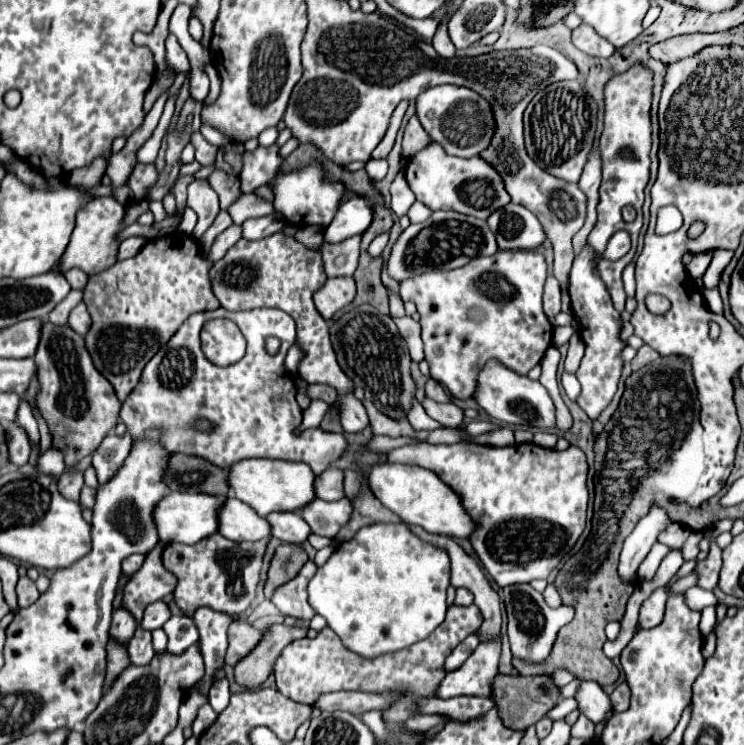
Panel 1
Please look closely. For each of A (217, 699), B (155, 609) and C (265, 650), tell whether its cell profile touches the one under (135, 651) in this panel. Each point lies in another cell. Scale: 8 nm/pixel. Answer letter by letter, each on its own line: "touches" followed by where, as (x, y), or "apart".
A: apart
B: touches (145, 629)
C: apart

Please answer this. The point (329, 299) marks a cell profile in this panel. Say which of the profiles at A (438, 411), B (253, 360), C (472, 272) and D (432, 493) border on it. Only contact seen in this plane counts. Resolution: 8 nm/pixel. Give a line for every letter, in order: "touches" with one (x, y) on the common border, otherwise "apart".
A: apart
B: apart
C: apart
D: apart

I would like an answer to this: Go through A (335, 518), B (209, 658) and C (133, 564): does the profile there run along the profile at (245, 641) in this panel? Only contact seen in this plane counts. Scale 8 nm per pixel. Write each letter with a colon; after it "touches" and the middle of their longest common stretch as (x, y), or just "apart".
A: apart
B: touches (227, 642)
C: apart

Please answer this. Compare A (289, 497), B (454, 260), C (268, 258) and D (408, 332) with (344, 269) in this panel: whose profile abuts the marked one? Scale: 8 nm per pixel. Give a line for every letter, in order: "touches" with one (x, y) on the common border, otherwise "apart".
A: apart
B: apart
C: touches (323, 263)
D: apart

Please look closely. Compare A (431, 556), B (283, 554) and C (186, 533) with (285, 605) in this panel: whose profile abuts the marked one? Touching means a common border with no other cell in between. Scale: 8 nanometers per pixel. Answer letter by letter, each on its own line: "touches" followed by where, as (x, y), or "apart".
A: touches (307, 592)
B: touches (288, 580)
C: apart

